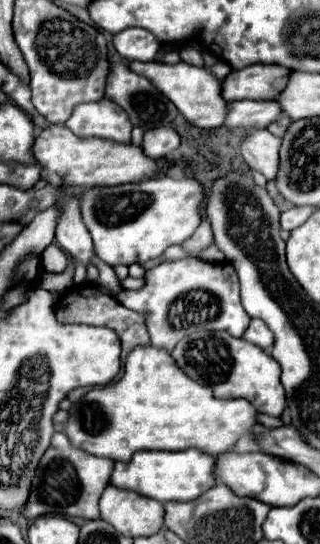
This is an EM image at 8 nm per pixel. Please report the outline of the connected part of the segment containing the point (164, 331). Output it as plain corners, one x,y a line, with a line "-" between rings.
194,257
162,261
146,271
146,285
142,289
124,289
118,295
118,301
136,313
144,313
152,345
168,353
182,337
194,331
228,331
234,337
242,337
250,323
250,317
240,303
238,275
228,261
208,263

